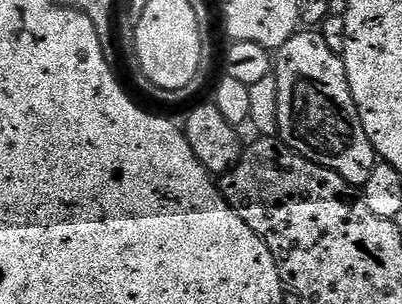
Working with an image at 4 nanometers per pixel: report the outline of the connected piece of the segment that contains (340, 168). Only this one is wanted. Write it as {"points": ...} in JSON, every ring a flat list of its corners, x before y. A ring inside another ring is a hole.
{"points":[[296,31,274,54,273,76,277,83,278,136,282,141,305,159,337,171,337,175,344,177,351,185,361,187,367,182,377,164,377,154,373,143,369,143,369,135,365,135,365,127,361,127,361,115,349,91,343,58,340,54,329,51,329,43,325,43,322,32]]}

